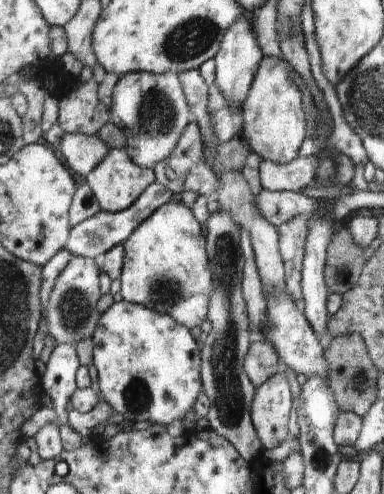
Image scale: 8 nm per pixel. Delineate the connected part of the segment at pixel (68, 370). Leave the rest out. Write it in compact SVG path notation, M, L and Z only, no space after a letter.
M70 344L55 345L46 370L40 375L40 387L50 397L59 424L67 426L70 423L66 406L70 396L78 388L75 375L81 365L75 347Z

